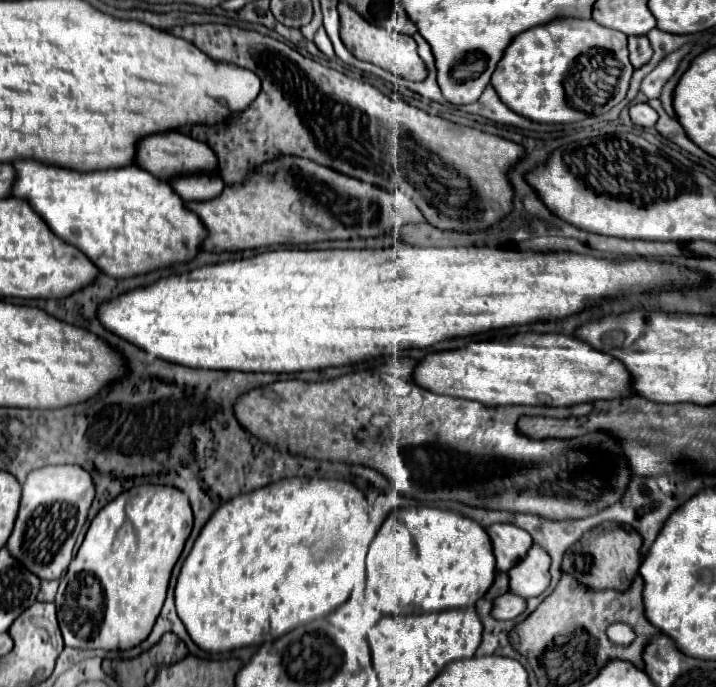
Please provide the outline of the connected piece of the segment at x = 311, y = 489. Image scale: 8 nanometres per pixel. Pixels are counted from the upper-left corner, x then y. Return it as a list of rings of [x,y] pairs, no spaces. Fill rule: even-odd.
[[[288,478],[288,480],[268,484],[260,490],[254,490],[254,492],[232,498],[230,502],[220,506],[220,510],[216,510],[216,514],[208,520],[208,526],[204,526],[204,530],[200,532],[200,536],[194,542],[194,548],[192,548],[190,556],[186,558],[186,562],[180,570],[180,576],[178,576],[176,612],[178,612],[180,620],[184,622],[190,638],[206,652],[226,652],[226,650],[234,650],[234,648],[242,648],[242,646],[258,646],[266,640],[280,638],[282,634],[286,634],[288,630],[294,630],[296,626],[302,626],[304,622],[312,622],[316,618],[322,618],[322,616],[330,614],[332,610],[336,610],[340,604],[344,604],[350,598],[352,578],[350,578],[348,564],[352,562],[354,544],[360,544],[362,540],[366,542],[366,538],[370,536],[370,532],[368,532],[370,524],[372,522],[370,522],[370,516],[368,516],[368,502],[366,502],[362,490],[358,490],[354,484],[344,482],[344,480]]]

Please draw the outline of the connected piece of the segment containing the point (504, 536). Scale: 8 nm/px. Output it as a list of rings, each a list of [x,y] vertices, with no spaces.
[[[492,524],[486,528],[488,536],[492,538],[496,568],[500,572],[508,572],[516,566],[532,546],[532,536],[512,524]]]

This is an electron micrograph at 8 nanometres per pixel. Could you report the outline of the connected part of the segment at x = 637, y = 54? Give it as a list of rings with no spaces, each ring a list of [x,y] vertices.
[[[628,36],[628,50],[634,68],[642,68],[652,58],[652,46],[646,36]]]

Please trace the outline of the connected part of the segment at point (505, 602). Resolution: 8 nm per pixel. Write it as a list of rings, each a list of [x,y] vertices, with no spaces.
[[[508,592],[502,594],[494,600],[494,608],[492,608],[492,616],[496,620],[514,620],[518,618],[522,612],[526,610],[526,600]]]

